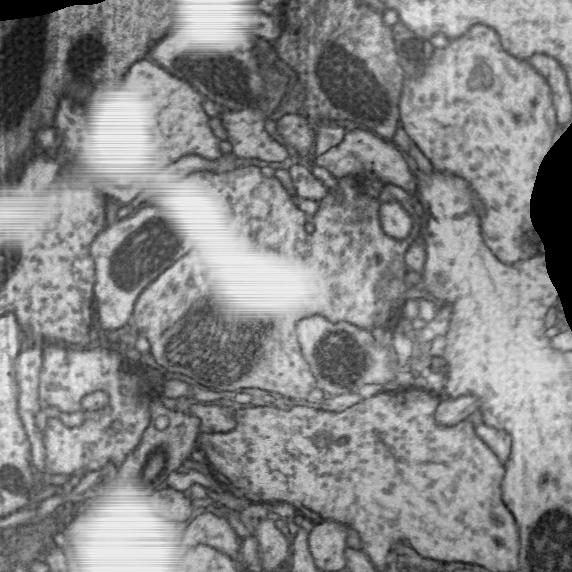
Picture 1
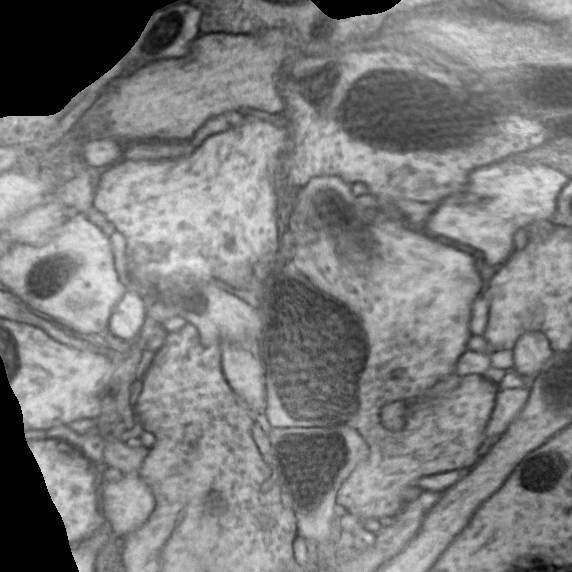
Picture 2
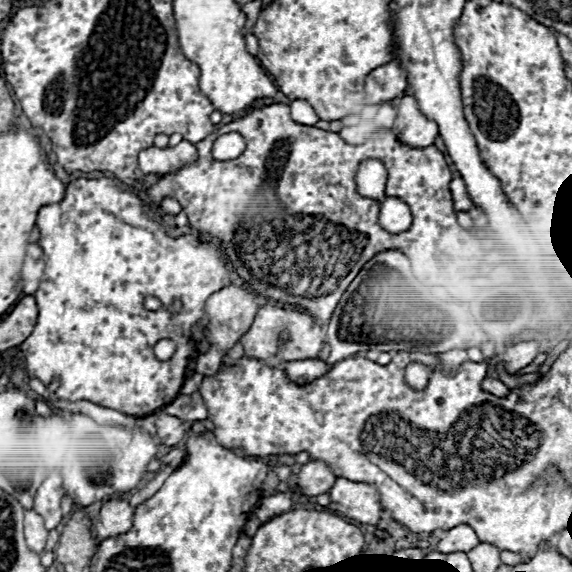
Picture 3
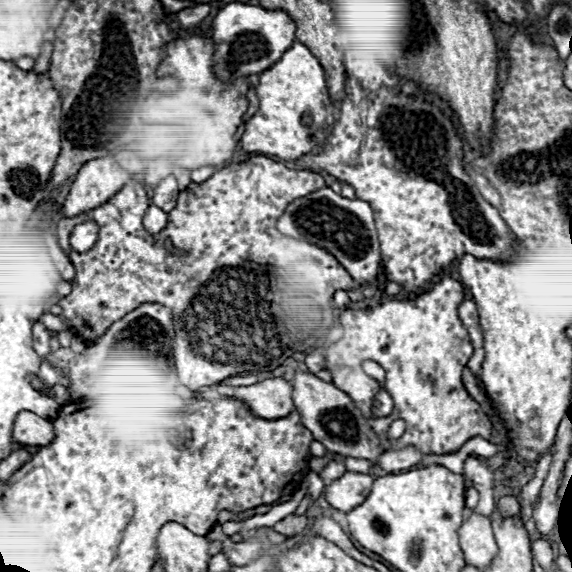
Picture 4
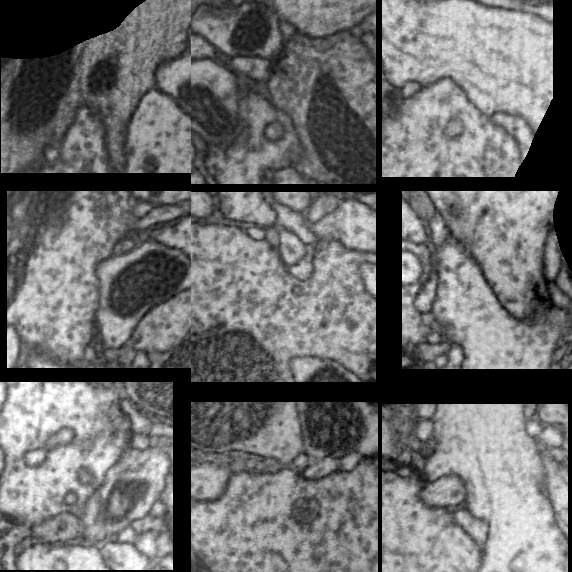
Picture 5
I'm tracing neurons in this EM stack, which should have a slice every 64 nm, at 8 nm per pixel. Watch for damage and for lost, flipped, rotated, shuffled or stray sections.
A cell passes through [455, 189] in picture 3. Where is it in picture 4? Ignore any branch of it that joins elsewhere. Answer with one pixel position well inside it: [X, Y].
[62, 265]

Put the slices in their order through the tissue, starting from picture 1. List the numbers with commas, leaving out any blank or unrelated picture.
1, 5, 4, 2, 3

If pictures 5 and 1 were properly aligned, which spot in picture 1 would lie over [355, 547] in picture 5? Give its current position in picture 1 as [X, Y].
[375, 465]

